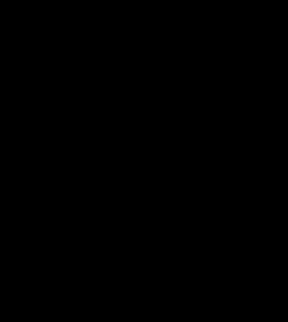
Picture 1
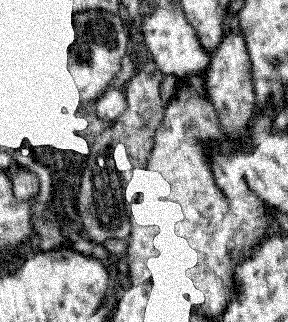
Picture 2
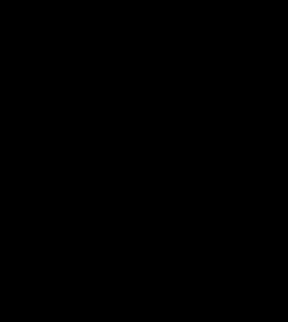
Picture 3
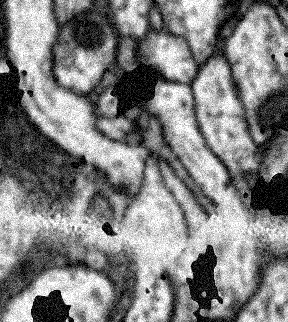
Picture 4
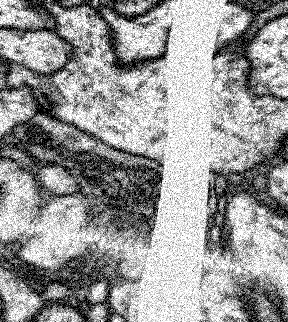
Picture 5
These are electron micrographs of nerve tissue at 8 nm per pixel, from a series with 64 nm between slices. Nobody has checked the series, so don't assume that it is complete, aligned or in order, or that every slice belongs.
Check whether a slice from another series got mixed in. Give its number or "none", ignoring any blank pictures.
none

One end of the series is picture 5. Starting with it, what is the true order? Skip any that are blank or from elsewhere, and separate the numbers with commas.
5, 2, 4

